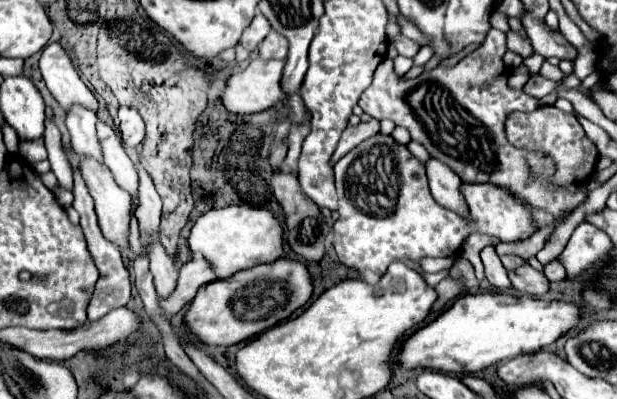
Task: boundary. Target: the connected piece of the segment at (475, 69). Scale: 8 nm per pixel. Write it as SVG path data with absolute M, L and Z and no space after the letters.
M491 30L487 34L485 42L475 52L465 56L459 64L455 64L455 66L439 64L430 72L423 72L419 78L413 78L413 80L407 80L407 78L401 78L399 74L395 74L393 60L385 58L377 66L371 86L361 94L359 106L371 118L377 118L377 120L389 118L397 126L405 126L407 130L411 130L411 138L421 142L433 158L441 160L453 172L457 172L463 182L493 182L497 186L511 188L515 194L529 200L529 204L533 208L543 208L545 212L555 216L555 222L559 222L561 218L569 216L575 210L575 206L579 206L587 200L587 188L577 186L577 184L569 184L569 186L563 186L563 188L555 186L551 182L551 178L555 176L555 164L549 156L545 156L541 152L519 150L519 148L509 144L509 140L505 136L507 116L515 110L533 112L537 108L537 98L527 96L523 90L513 90L507 84L509 70L503 64L503 54L505 52L507 52L505 32Z

